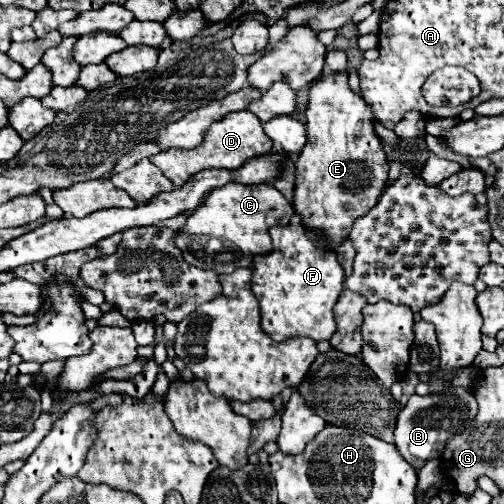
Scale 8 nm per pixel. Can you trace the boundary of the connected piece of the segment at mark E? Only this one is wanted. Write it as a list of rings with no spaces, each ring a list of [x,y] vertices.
[[[347,73],[323,75],[309,89],[307,145],[295,161],[297,183],[293,207],[309,229],[323,229],[329,247],[345,239],[357,217],[363,217],[387,187],[389,163],[375,133],[371,105],[349,87]]]

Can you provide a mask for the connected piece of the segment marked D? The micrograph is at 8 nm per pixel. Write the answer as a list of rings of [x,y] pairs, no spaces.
[[[237,111],[237,113],[229,113],[221,121],[213,123],[199,147],[189,149],[189,151],[187,149],[167,149],[167,151],[153,155],[149,161],[153,165],[157,165],[163,171],[163,175],[175,187],[183,187],[199,171],[205,171],[205,169],[239,169],[255,157],[269,155],[271,149],[273,149],[273,141],[269,137],[265,137],[263,125],[257,119],[257,115],[253,115],[251,111]]]

